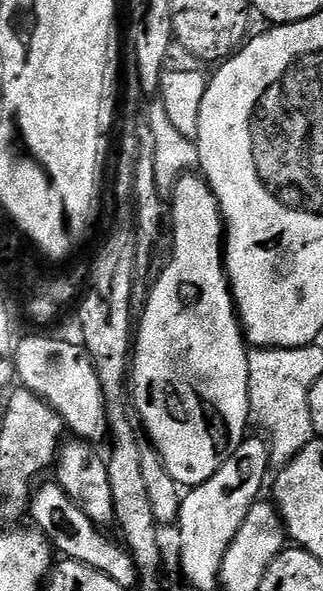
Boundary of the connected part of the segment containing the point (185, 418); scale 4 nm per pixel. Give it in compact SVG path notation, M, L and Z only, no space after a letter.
M181 176L170 193L172 259L148 289L148 300L144 302L134 333L134 366L130 371L130 385L146 418L146 427L154 438L154 447L181 487L206 483L249 436L248 423L250 425L252 417L248 390L250 349L232 299L228 270L224 267L226 226L220 214L220 200L203 176L192 176Z

